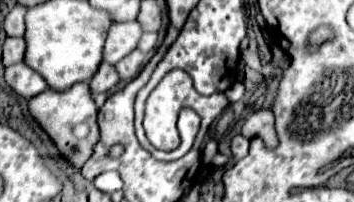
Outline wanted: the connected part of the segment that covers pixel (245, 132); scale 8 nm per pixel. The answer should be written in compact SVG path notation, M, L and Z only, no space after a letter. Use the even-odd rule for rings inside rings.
M270 109L252 112L241 127L241 135L247 137L247 139L261 137L267 147L273 147L273 145L277 145L274 122L275 118Z

